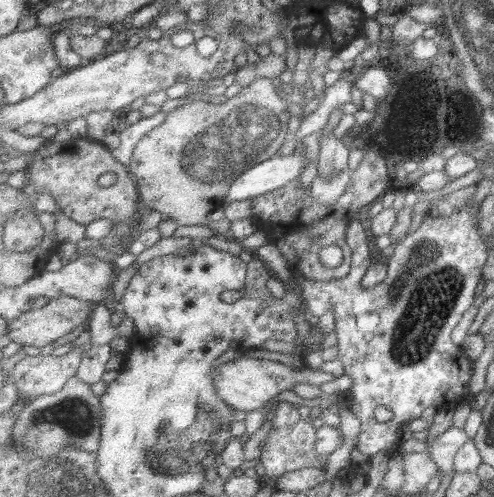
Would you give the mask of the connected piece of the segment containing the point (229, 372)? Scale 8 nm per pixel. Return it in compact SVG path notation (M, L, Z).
M243 355L233 361L217 364L216 386L220 395L237 411L251 412L268 406L271 398L277 398L285 390L293 390L297 384L312 384L317 387L335 380L331 373L323 372L321 369L295 368L281 362L254 358Z

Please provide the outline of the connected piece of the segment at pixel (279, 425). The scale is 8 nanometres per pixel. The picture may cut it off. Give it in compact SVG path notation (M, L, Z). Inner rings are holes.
M283 401L278 405L277 414L272 419L273 428L266 440L261 462L266 476L281 477L288 472L304 468L320 468L325 472L327 461L317 456L315 451L317 427L310 418L303 420L300 417L300 407Z

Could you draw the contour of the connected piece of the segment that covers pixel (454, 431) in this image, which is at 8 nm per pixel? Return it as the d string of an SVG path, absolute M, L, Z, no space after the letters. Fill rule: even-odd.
M451 427L444 432L435 442L429 444L429 452L434 456L435 462L440 466L441 472L455 474L454 460L462 446L470 441L468 432L463 428Z

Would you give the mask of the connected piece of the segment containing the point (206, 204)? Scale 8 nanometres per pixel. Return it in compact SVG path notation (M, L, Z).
M257 77L250 85L243 88L241 94L235 96L235 98L227 100L227 102L221 104L221 106L213 106L213 104L210 104L206 98L202 100L186 99L182 106L169 112L165 120L160 125L157 125L155 128L147 132L138 141L134 148L129 168L137 180L141 203L146 204L152 210L162 212L172 220L176 221L178 225L193 226L193 224L203 224L219 235L227 233L231 226L231 222L225 217L217 221L209 221L207 220L209 214L211 214L215 208L218 208L219 205L223 205L224 198L229 194L230 186L233 186L233 183L237 182L237 178L241 178L241 175L253 166L259 165L261 162L268 162L271 158L276 157L279 154L279 148L281 148L281 146L285 144L285 141L291 137L292 132L287 125L289 124L289 118L293 115L290 110L291 103L288 98L279 96L279 94L275 92L275 89L277 88L273 86L271 78Z

